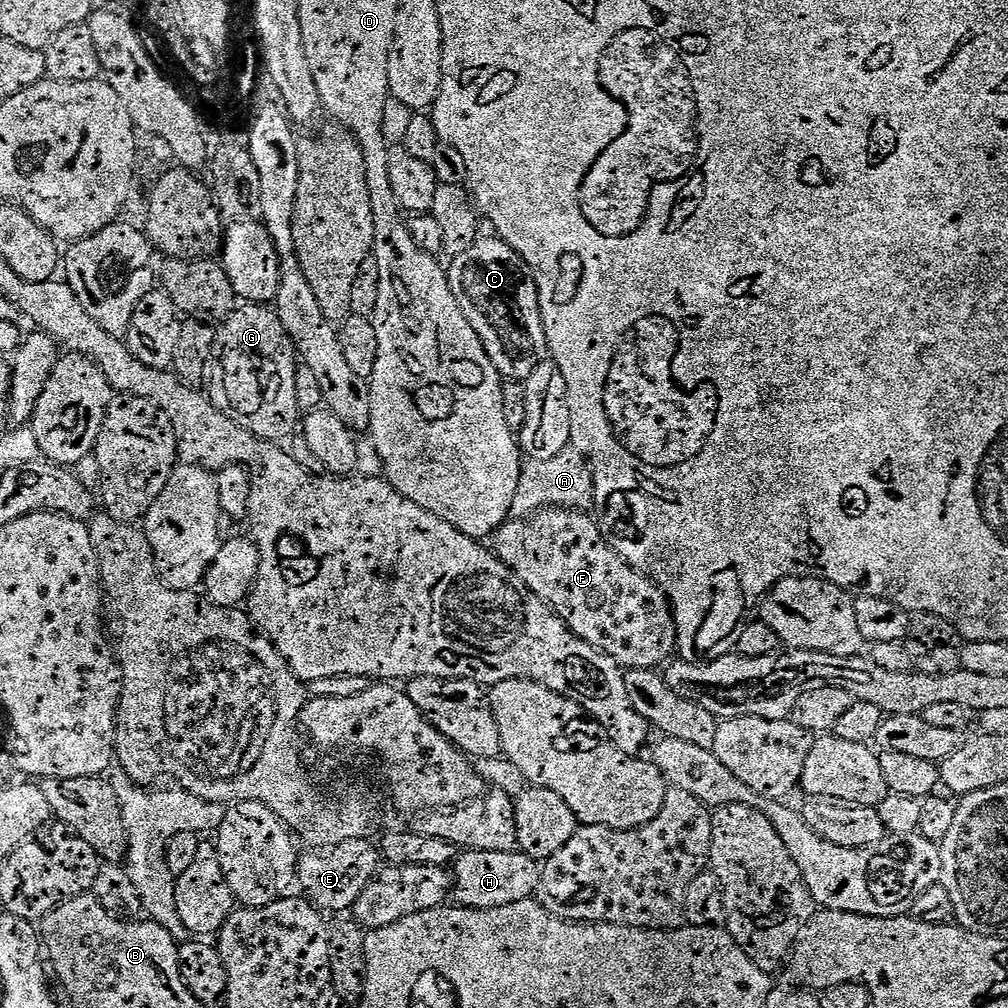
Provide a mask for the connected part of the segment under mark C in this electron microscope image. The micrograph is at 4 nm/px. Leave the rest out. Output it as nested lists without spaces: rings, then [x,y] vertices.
[[[492,234],[485,240],[473,240],[453,256],[456,257],[452,265],[447,265],[446,271],[450,290],[462,314],[466,314],[466,322],[474,326],[474,334],[478,334],[501,377],[527,381],[533,370],[545,363],[548,352],[536,277],[510,245]]]

